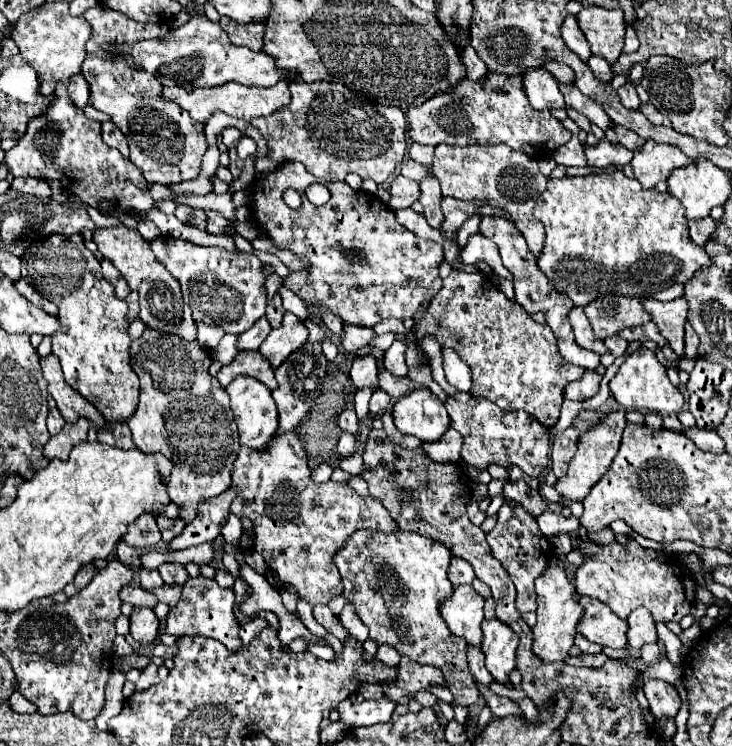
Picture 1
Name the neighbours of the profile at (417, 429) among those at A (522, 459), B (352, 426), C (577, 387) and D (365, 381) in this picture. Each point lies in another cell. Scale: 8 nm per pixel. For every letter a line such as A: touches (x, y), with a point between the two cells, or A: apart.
A: touches (448, 413)
B: apart
C: apart
D: apart

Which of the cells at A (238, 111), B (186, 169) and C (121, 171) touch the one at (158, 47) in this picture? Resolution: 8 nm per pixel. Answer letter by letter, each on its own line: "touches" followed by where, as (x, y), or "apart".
A: touches (243, 84)
B: touches (151, 74)
C: apart

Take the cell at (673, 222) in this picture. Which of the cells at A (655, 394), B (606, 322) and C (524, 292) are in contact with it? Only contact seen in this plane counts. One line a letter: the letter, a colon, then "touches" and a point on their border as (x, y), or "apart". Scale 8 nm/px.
A: apart
B: touches (613, 297)
C: touches (551, 285)

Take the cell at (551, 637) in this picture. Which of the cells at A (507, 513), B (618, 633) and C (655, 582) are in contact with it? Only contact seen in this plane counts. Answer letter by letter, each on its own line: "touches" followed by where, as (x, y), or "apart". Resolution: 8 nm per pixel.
A: touches (534, 582)
B: touches (582, 612)
C: touches (574, 584)

